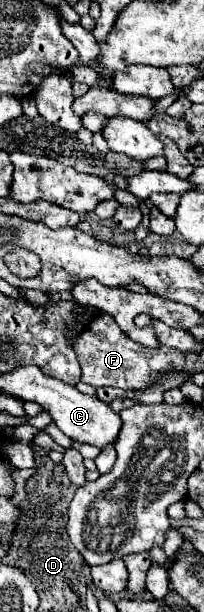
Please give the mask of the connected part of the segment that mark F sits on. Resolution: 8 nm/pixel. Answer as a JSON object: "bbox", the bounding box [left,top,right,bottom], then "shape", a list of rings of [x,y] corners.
{"bbox":[73,314,185,390],"shape":[[[99,314],[87,328],[75,338],[73,350],[81,364],[81,382],[91,384],[93,388],[115,386],[121,390],[145,390],[149,382],[157,380],[161,374],[169,370],[183,370],[185,354],[159,346],[155,350],[145,348],[133,342],[109,314]]]}

